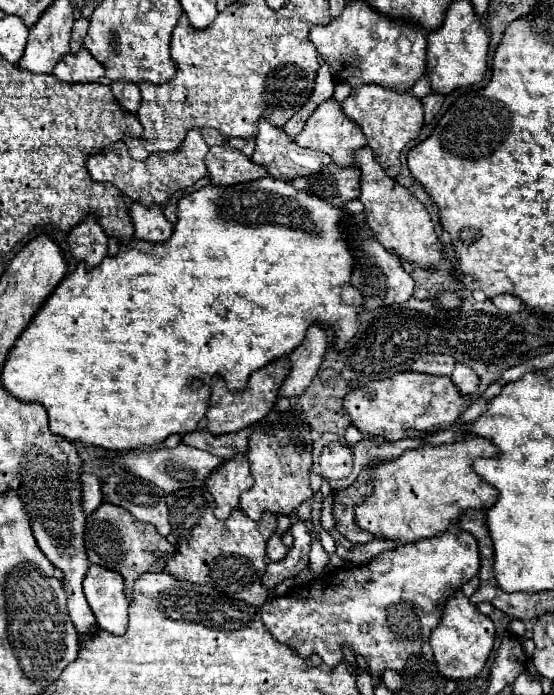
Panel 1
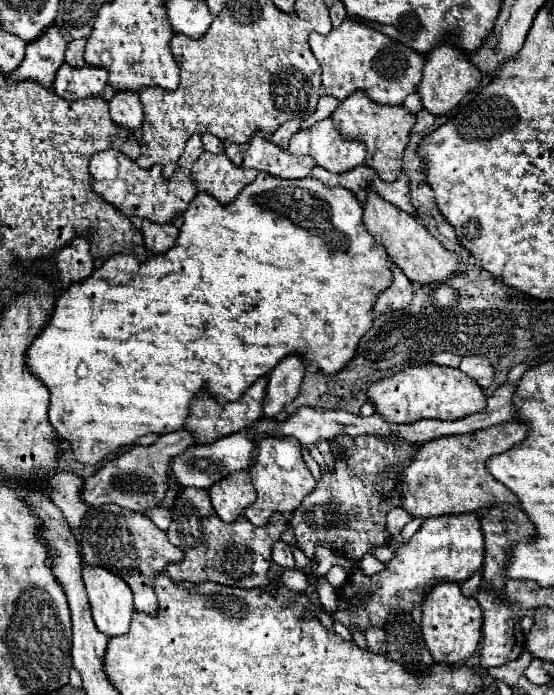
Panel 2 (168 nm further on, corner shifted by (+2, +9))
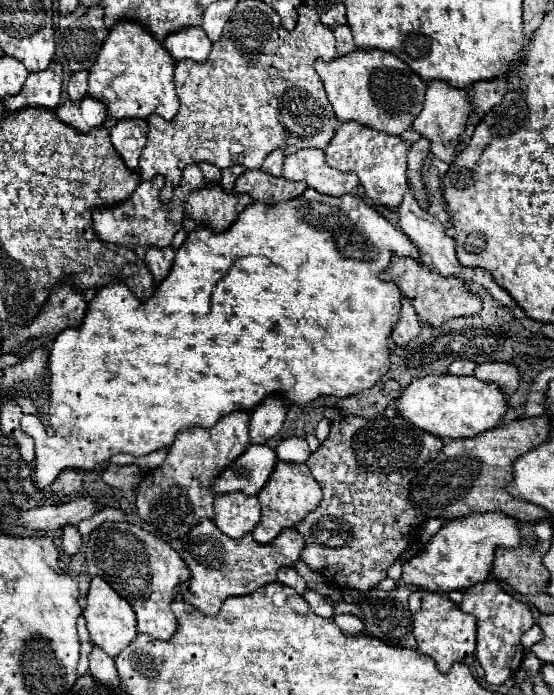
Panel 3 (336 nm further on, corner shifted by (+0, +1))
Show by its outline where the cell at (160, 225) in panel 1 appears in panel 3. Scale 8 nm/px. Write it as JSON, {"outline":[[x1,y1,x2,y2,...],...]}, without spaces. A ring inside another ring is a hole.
{"outline":[[170,247,168,249,148,249,144,261,146,261,150,273,154,275,156,285,158,285,170,273,170,267,172,267,172,261,174,261,174,251]]}

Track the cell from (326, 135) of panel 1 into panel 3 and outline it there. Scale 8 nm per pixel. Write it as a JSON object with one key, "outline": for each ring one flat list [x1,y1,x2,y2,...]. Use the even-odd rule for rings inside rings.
{"outline":[[300,149,284,161,284,179,304,181,318,193,340,197,354,193,358,177,354,173,342,173,326,165,322,149]]}

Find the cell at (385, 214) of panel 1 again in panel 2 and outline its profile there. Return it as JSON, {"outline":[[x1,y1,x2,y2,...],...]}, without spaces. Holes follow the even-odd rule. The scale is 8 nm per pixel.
{"outline":[[368,187,368,197,364,205,364,225,370,235,374,235,374,239,386,247,386,253,392,263,398,265,410,281,442,283,446,277,464,271,464,265,460,263,460,255,456,251,444,249,444,245,422,225,416,215,398,211,398,207,386,203,386,199,382,199,374,187]]}

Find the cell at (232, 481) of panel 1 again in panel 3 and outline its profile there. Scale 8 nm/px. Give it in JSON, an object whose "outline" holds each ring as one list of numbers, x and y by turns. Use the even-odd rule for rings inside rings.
{"outline":[[240,491,218,495,214,501,216,527,232,539,240,539,250,533,260,521,260,505,256,495,244,495]]}

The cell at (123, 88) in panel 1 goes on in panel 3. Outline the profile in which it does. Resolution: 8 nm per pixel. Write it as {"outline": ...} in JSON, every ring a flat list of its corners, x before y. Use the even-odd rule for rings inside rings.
{"outline":[[140,119,118,121,110,131,112,145,130,171,138,171,138,159,146,145,146,137,148,137,148,123]]}

